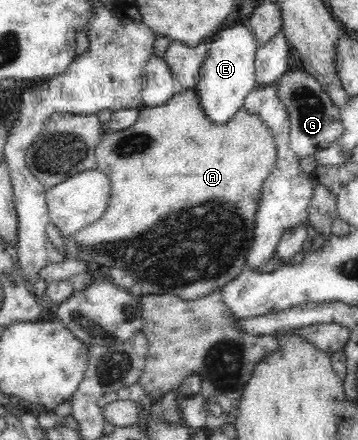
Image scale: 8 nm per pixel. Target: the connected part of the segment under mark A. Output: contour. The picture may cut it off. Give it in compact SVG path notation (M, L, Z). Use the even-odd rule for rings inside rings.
M194 88L188 89L183 97L175 94L162 106L143 106L134 126L123 131L106 131L102 142L95 148L96 169L108 175L109 178L110 202L108 202L106 212L98 220L84 226L82 230L74 232L72 236L64 237L65 254L67 254L65 257L86 262L98 262L104 266L104 269L107 267L124 269L140 285L138 291L144 295L170 293L184 300L196 300L196 298L206 296L210 292L221 291L223 285L234 280L234 277L238 276L247 264L248 250L254 242L254 226L258 202L260 202L260 194L262 194L262 184L272 174L272 170L276 166L276 148L277 145L274 143L270 129L264 125L258 115L248 113L244 106L240 107L227 123L210 122L198 104Z

